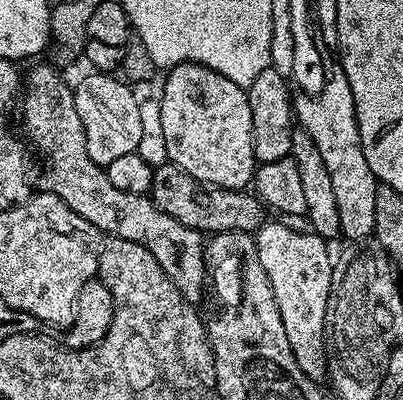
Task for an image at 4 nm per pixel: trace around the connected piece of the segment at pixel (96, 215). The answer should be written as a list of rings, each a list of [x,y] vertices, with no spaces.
[[[34,66],[24,74],[20,110],[21,106],[25,137],[31,147],[42,149],[42,158],[46,161],[46,171],[40,174],[41,185],[43,182],[49,193],[60,196],[68,208],[84,216],[88,224],[97,228],[99,235],[132,240],[148,248],[148,252],[156,256],[156,264],[164,268],[168,280],[172,280],[182,297],[191,304],[198,304],[202,298],[202,285],[205,287],[208,282],[203,235],[180,224],[180,220],[172,220],[172,216],[159,210],[146,194],[124,192],[112,185],[105,169],[88,156],[84,124],[80,124],[80,116],[76,116],[71,83],[66,83],[50,66]]]

